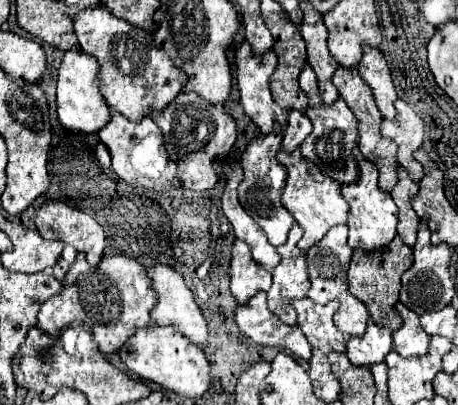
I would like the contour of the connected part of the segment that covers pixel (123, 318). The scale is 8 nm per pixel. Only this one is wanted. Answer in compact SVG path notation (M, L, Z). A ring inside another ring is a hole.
M78 253L74 265L62 279L62 293L54 295L40 307L36 329L56 341L64 327L68 327L74 319L80 319L92 329L100 351L114 353L136 329L152 323L148 313L154 305L156 293L152 289L152 281L136 259L126 255L104 255L100 265L92 267L86 261L86 253Z

